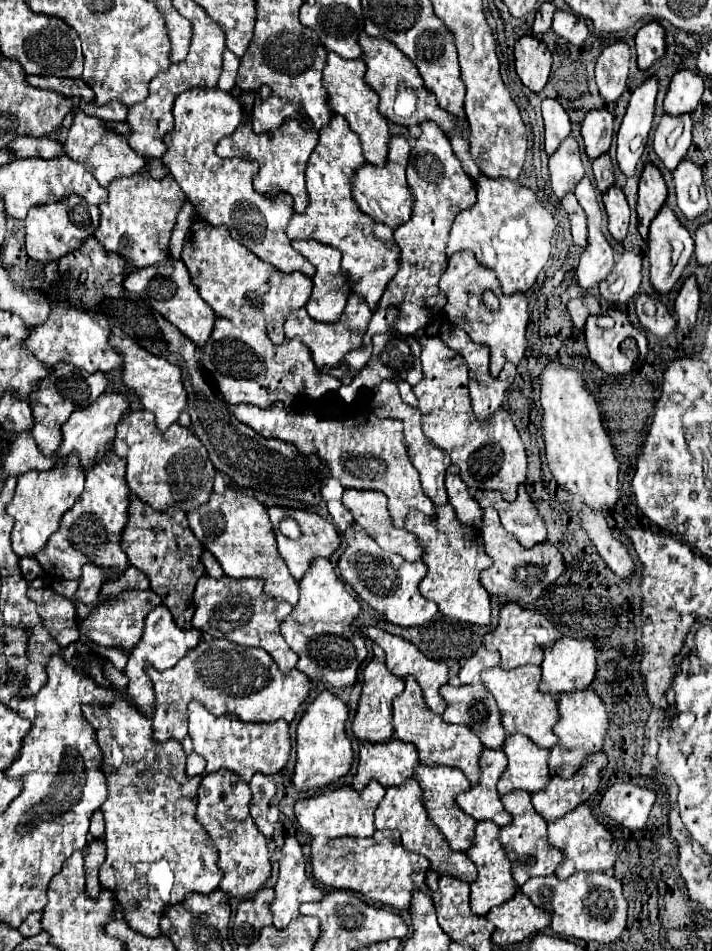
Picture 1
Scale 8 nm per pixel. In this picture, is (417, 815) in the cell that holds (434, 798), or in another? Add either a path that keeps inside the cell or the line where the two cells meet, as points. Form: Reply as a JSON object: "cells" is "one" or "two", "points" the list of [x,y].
{"cells":"two","points":[[414,779],[417,779],[423,791],[425,808],[433,824],[438,826],[439,830],[443,832],[449,846],[455,852],[467,853]]}

